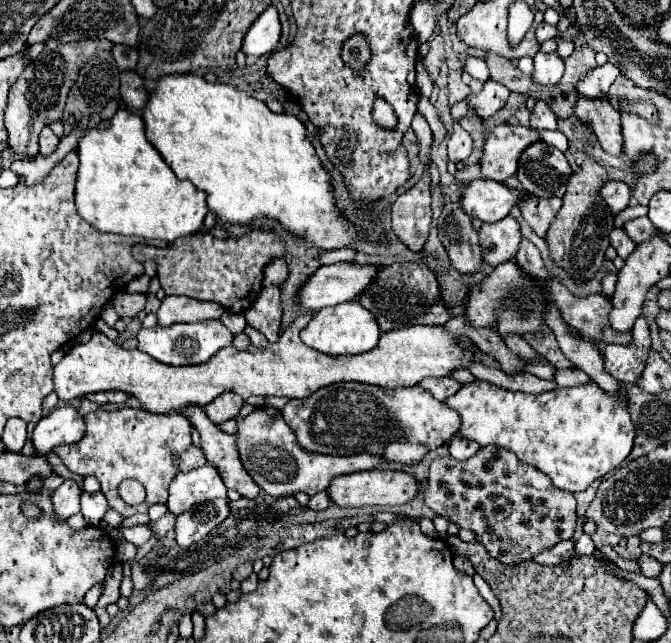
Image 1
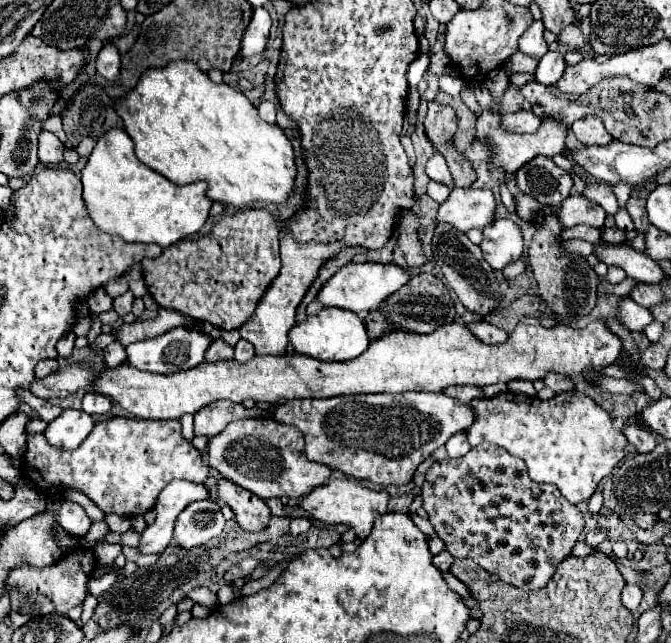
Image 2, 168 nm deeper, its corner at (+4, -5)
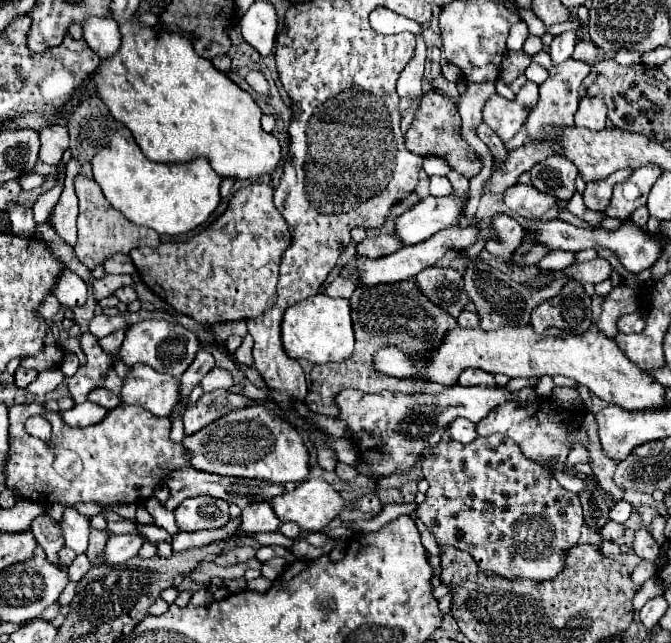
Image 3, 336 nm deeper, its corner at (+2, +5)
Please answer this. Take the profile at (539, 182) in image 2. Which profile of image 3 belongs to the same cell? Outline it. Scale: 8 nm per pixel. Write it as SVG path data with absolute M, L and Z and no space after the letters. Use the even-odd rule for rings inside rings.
M548 157L546 161L540 161L538 165L532 167L532 185L556 197L558 201L570 201L572 195L576 193L576 175L578 169L574 163L570 163L564 157Z

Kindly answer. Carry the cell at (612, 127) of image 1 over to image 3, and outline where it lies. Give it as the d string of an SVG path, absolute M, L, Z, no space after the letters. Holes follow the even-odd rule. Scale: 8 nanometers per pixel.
M598 97L580 99L580 107L576 113L576 125L592 131L600 131L606 127L606 105Z

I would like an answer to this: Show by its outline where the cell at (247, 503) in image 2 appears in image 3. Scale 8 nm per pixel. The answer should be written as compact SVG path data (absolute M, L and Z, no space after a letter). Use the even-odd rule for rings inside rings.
M252 503L242 509L242 531L244 533L274 533L280 527L280 519L274 515L268 503Z

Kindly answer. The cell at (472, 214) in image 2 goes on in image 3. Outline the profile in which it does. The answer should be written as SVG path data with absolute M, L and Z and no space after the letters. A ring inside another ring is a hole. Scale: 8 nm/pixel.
M450 171L446 177L450 179L456 195L428 197L394 221L394 235L400 237L404 245L422 243L440 229L458 225L464 209L462 193L468 191L468 179L456 171Z

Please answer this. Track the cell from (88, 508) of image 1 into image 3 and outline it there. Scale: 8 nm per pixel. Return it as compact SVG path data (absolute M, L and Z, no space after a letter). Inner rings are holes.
M68 507L60 521L60 527L64 533L64 545L70 547L74 553L86 553L88 529L90 529L88 517L84 517L76 509Z

